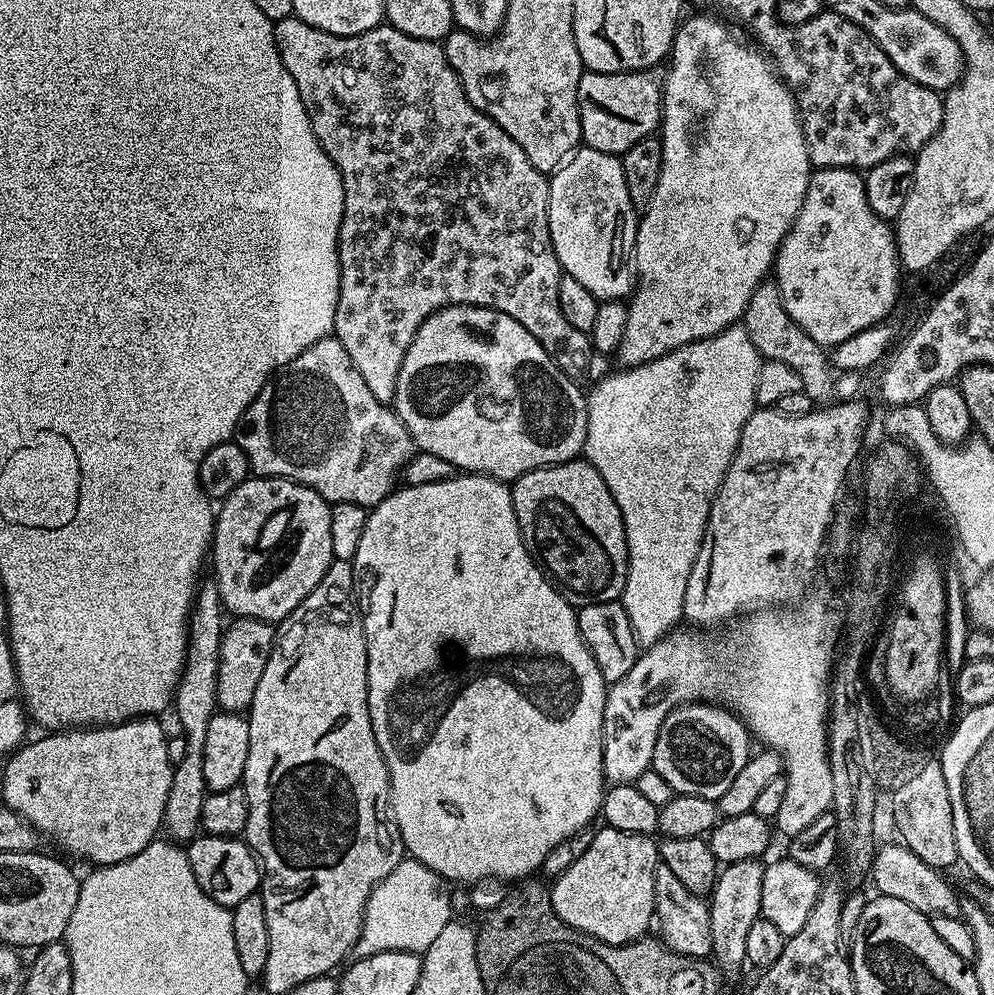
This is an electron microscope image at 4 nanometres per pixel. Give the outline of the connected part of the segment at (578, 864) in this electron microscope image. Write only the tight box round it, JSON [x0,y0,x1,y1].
[550,826,658,944]

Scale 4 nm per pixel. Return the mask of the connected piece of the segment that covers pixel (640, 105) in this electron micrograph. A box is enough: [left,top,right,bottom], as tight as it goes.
[578,68,664,154]

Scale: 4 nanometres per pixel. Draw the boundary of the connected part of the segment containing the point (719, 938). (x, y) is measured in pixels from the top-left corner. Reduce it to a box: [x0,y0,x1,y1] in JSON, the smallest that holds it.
[710,859,765,973]

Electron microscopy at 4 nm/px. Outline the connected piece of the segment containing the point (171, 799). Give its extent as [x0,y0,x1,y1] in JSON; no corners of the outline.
[163,587,226,842]

